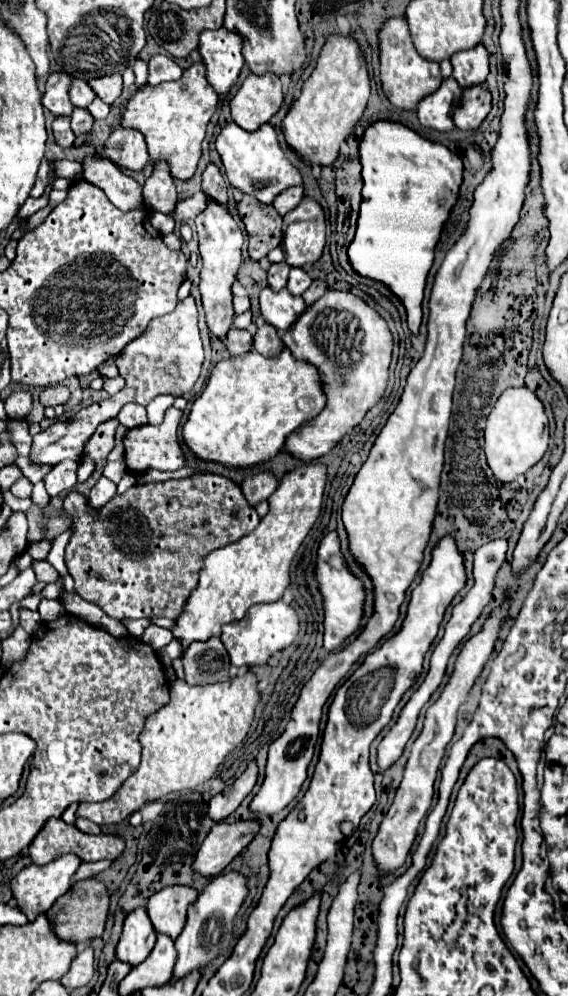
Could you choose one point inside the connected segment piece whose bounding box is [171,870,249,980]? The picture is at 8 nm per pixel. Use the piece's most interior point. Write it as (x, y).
(209, 930)

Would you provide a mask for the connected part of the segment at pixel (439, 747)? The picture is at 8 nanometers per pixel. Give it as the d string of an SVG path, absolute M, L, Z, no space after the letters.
M503 604L501 608L493 610L491 618L485 622L483 630L469 638L461 650L461 654L457 656L457 662L455 662L455 670L453 670L453 676L449 680L449 684L445 686L445 690L441 692L439 700L429 706L427 714L425 714L425 724L423 724L423 732L419 734L419 738L415 740L413 748L411 748L411 756L409 756L409 762L405 766L405 776L403 776L403 782L395 794L395 800L389 808L389 812L385 814L383 822L381 822L381 828L373 840L373 856L375 856L375 862L379 866L379 872L381 874L389 874L393 870L397 870L399 866L403 866L409 850L411 850L411 844L417 836L417 828L419 828L419 822L425 818L429 806L431 806L431 800L433 800L433 784L435 784L435 778L437 778L437 770L439 770L439 764L441 764L441 758L445 754L445 748L455 732L455 722L457 722L457 710L459 706L463 704L463 700L467 698L475 678L481 674L483 670L483 664L489 660L493 648L495 648L495 640L497 640L497 634L501 630L501 624L503 620L507 618L507 610L509 606Z

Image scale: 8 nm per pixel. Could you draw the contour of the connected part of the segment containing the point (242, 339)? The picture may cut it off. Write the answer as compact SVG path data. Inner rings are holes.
M231 328L225 344L227 344L227 350L231 356L245 356L253 348L253 336L247 330Z

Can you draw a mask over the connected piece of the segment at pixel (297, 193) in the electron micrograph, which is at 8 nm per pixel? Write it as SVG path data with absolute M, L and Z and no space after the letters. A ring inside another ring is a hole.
M301 186L289 188L287 192L283 192L283 194L275 200L273 208L275 208L281 216L285 216L289 210L293 210L293 208L301 202L301 198L303 198L303 188L301 188Z

